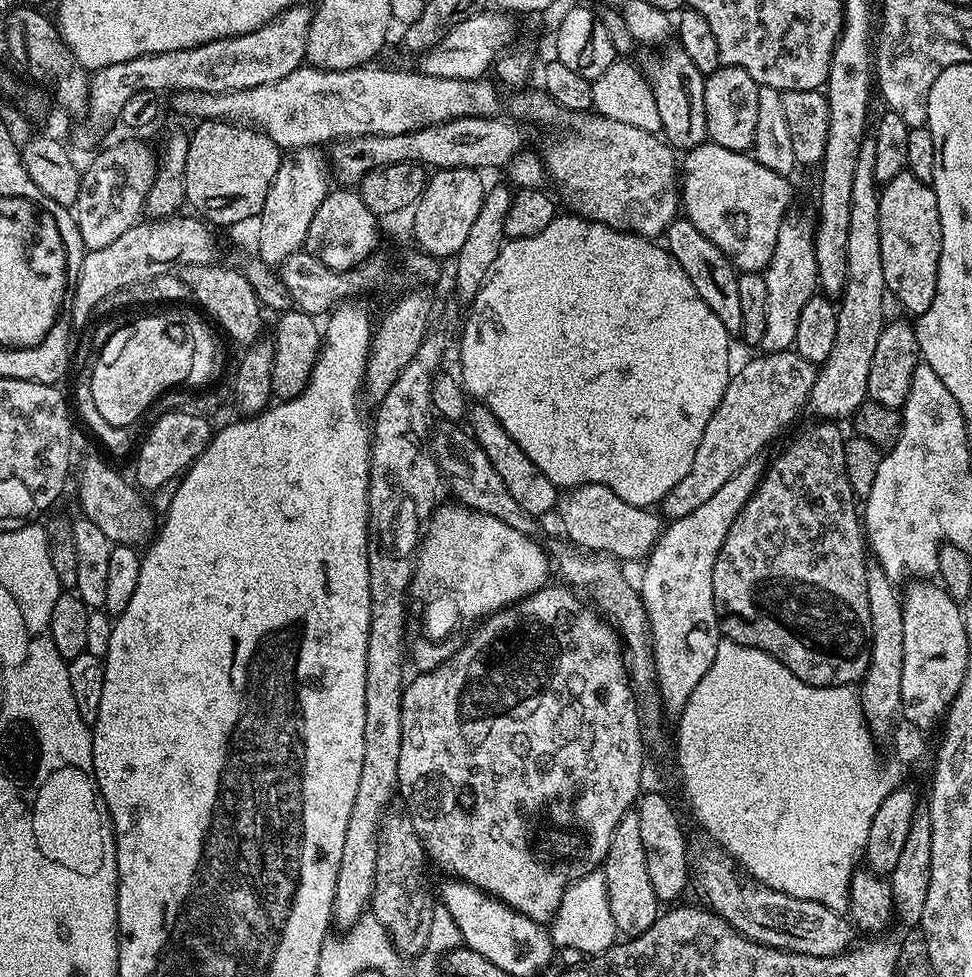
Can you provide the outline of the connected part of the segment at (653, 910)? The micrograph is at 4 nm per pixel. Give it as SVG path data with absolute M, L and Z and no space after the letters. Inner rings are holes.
M629 810L618 826L614 826L614 838L610 838L610 850L604 859L602 871L606 882L606 898L610 902L610 918L614 918L617 933L621 937L631 938L650 930L662 911L662 901L654 894L654 885L650 882L646 849L642 846L635 810Z

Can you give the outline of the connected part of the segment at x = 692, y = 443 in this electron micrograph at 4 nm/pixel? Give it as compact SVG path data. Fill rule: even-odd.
M575 214L567 215L556 215L550 222L550 226L546 226L546 230L542 230L536 236L518 238L517 240L505 239L498 258L494 258L494 266L492 271L488 273L488 279L485 280L476 297L470 302L469 308L472 309L469 310L468 317L465 320L463 317L462 331L458 336L458 348L460 344L460 372L458 371L458 376L463 383L465 393L473 401L479 402L483 407L492 411L494 418L498 418L498 422L506 430L506 434L510 434L510 438L514 438L514 442L518 442L518 446L522 446L526 458L530 458L530 462L534 462L534 466L538 466L538 470L542 470L542 474L546 474L546 478L550 478L550 482L556 485L557 489L569 490L571 488L579 488L583 484L601 484L610 490L614 490L614 494L618 494L618 498L622 498L622 502L630 502L639 508L652 508L659 505L664 496L668 495L670 490L673 490L674 486L686 474L690 474L695 450L698 449L698 444L702 441L703 430L706 429L706 424L710 422L711 416L715 414L719 403L722 402L724 391L730 379L730 369L728 370L728 336L730 336L730 329L724 325L720 315L712 309L711 303L704 300L702 294L698 294L698 290L694 290L694 282L690 282L690 278L686 278L686 270L682 270L682 266L678 266L678 262L669 254L667 247L660 245L659 248L656 245L658 243L653 242L651 239L644 239L643 236L631 231L620 231L617 228L599 224Z

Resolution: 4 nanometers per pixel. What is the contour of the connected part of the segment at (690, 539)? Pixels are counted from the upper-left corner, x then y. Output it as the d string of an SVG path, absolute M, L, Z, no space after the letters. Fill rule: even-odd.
M756 458L749 461L728 482L723 483L706 502L703 502L702 506L695 507L685 517L671 521L661 531L660 539L648 553L646 563L643 565L645 566L644 577L641 578L640 584L638 580L638 591L644 600L644 609L648 611L648 627L652 629L652 657L656 663L656 687L663 711L667 715L669 712L672 718L679 717L690 694L694 694L694 686L702 682L706 670L710 670L718 654L722 637L714 606L714 562L722 550L722 542L726 542L726 534L730 526L734 526L734 518L743 510L749 498L756 493L762 475L762 464L759 462L760 460Z

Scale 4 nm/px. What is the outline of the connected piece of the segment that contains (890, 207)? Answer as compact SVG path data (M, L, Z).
M907 170L900 172L894 179L887 181L880 188L880 233L882 234L882 274L884 275L884 286L889 293L896 295L896 300L911 314L919 314L930 310L930 302L934 302L934 290L938 282L938 260L940 258L940 247L942 246L942 226L938 214L938 198L931 183L918 179L912 172Z

